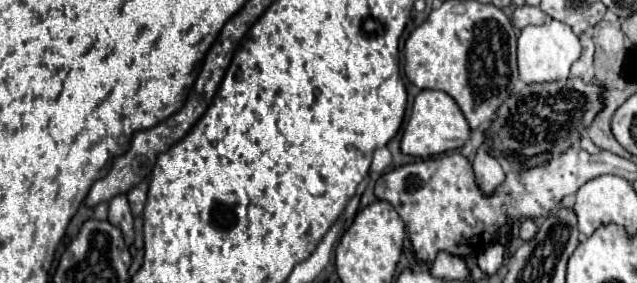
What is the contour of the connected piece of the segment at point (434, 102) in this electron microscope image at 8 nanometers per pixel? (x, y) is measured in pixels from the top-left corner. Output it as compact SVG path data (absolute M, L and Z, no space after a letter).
M424 89L414 99L412 115L410 115L410 121L402 133L400 147L406 155L430 157L430 155L438 155L438 153L444 153L450 149L464 147L464 143L470 139L470 133L472 131L470 131L470 125L468 125L464 113L460 111L458 103L448 93Z

